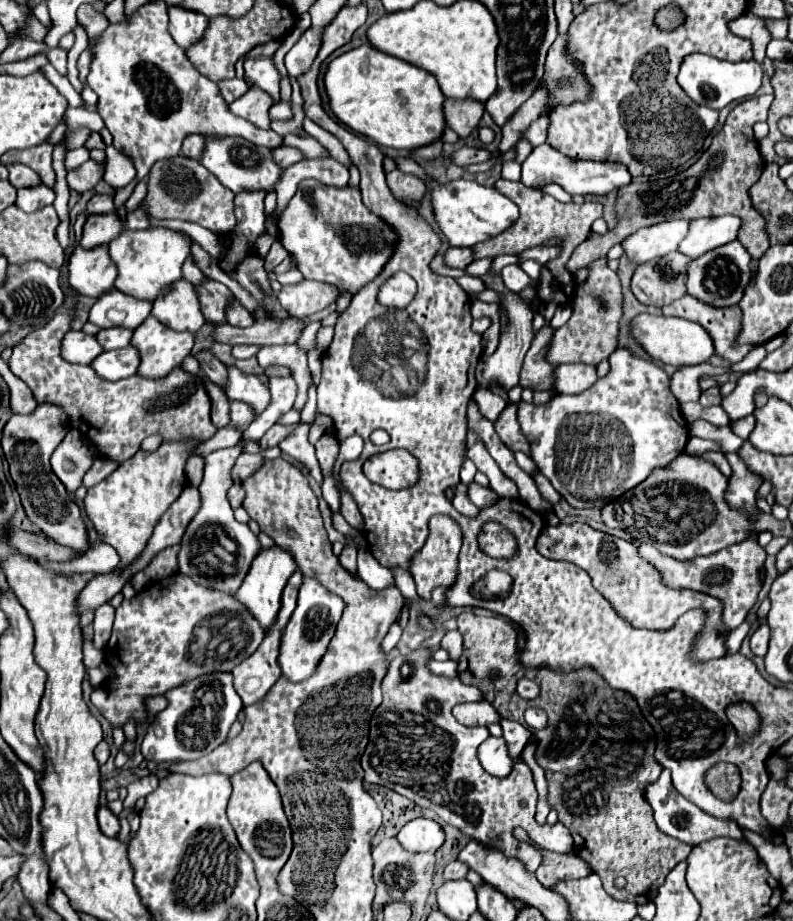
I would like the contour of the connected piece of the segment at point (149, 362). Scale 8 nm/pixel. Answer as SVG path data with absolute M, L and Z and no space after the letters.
M150 315L140 327L136 327L132 345L142 355L138 375L160 379L178 367L182 359L192 351L194 333L172 331Z

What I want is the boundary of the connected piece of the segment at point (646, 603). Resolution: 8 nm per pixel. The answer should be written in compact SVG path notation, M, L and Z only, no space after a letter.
M560 523L554 527L552 525L544 527L544 531L540 533L540 537L536 541L536 549L546 559L556 559L556 561L564 559L564 561L578 565L580 569L586 569L586 573L592 577L596 591L600 591L614 605L614 609L624 619L628 619L634 627L668 631L668 627L672 627L672 623L676 623L676 619L680 615L684 615L686 611L690 611L694 607L706 609L708 621L706 621L704 635L702 635L704 659L716 659L716 657L726 655L726 651L728 651L726 637L730 631L728 631L728 627L724 627L724 621L722 621L724 605L720 603L720 599L692 591L692 589L668 587L662 581L660 571L656 571L656 567L652 567L652 563L648 563L646 559L640 557L638 547L634 543L618 539L604 531L596 531L588 523L570 523L570 525Z

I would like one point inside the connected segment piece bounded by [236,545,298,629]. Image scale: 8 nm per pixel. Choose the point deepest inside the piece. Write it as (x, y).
(260, 592)

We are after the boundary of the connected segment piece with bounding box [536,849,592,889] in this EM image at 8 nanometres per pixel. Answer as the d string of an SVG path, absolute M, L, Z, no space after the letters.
M544 849L542 857L544 861L538 867L536 877L548 889L558 881L582 879L582 877L592 875L590 865L584 863L584 859L580 859L578 855L560 855L560 853L552 853Z

